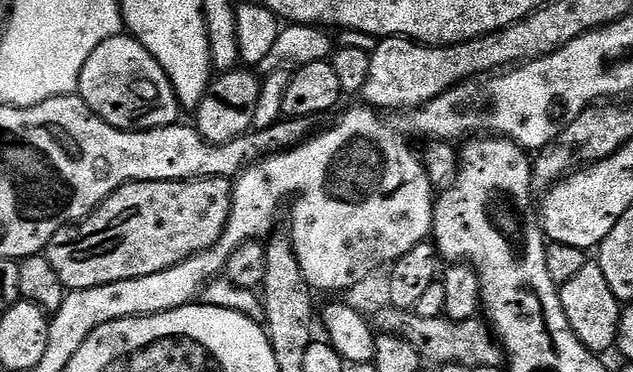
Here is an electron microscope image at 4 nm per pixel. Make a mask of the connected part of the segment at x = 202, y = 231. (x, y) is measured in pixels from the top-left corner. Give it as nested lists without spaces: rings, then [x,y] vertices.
[[[224,178],[123,184],[117,192],[107,196],[85,220],[59,228],[54,238],[50,238],[46,255],[50,266],[68,290],[142,278],[146,274],[164,272],[216,245],[224,232],[231,209],[232,184]]]

